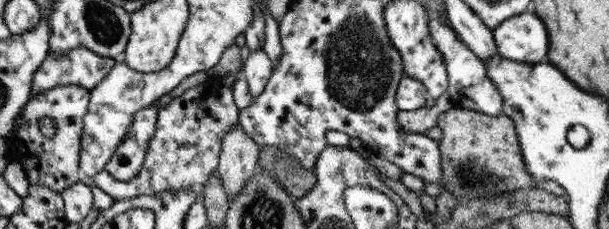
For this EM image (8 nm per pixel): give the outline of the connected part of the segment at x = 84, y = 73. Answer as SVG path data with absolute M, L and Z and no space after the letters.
M80 45L66 54L48 51L48 57L33 76L32 93L57 85L80 85L90 92L115 67L120 58L106 58Z

